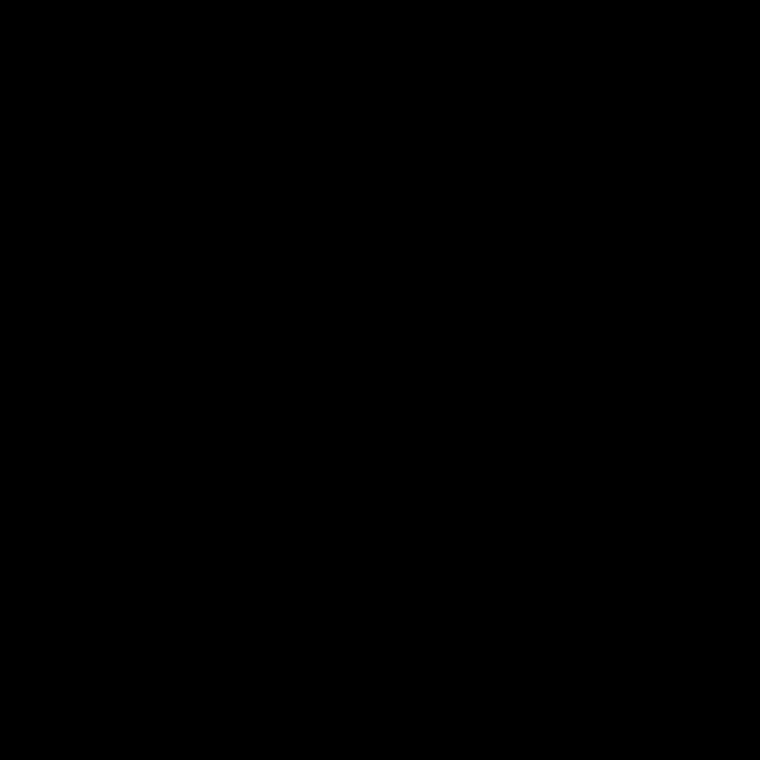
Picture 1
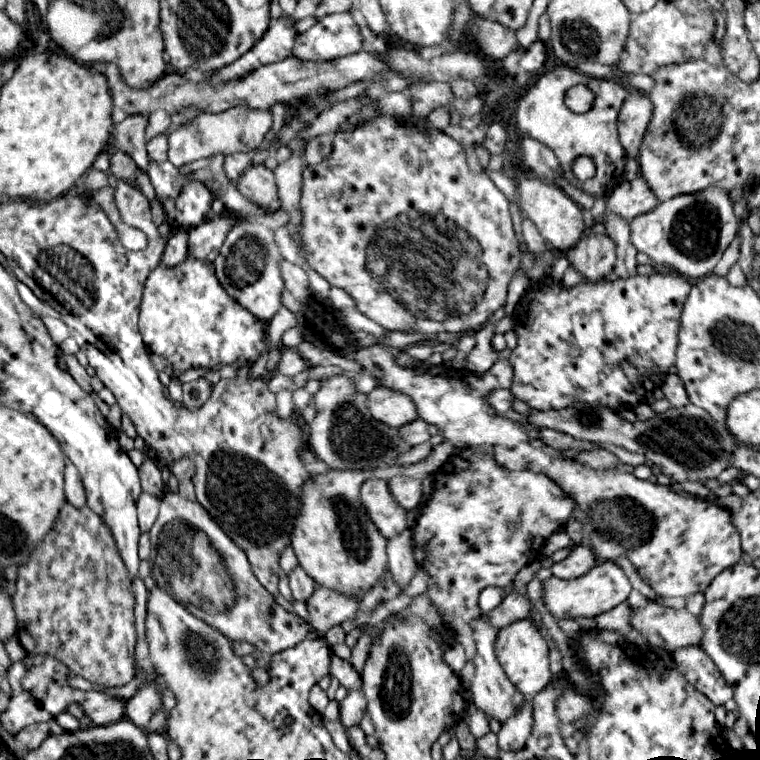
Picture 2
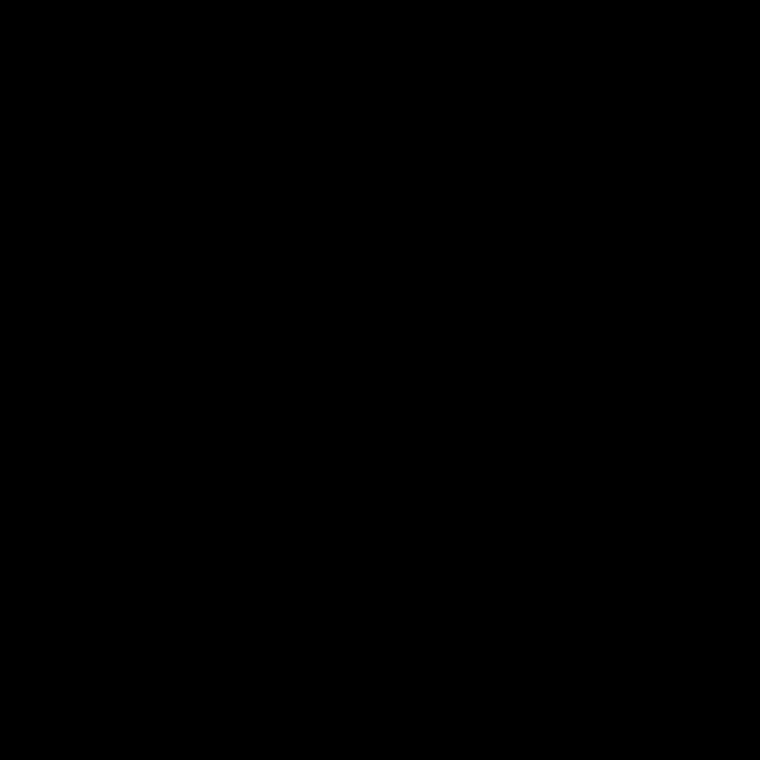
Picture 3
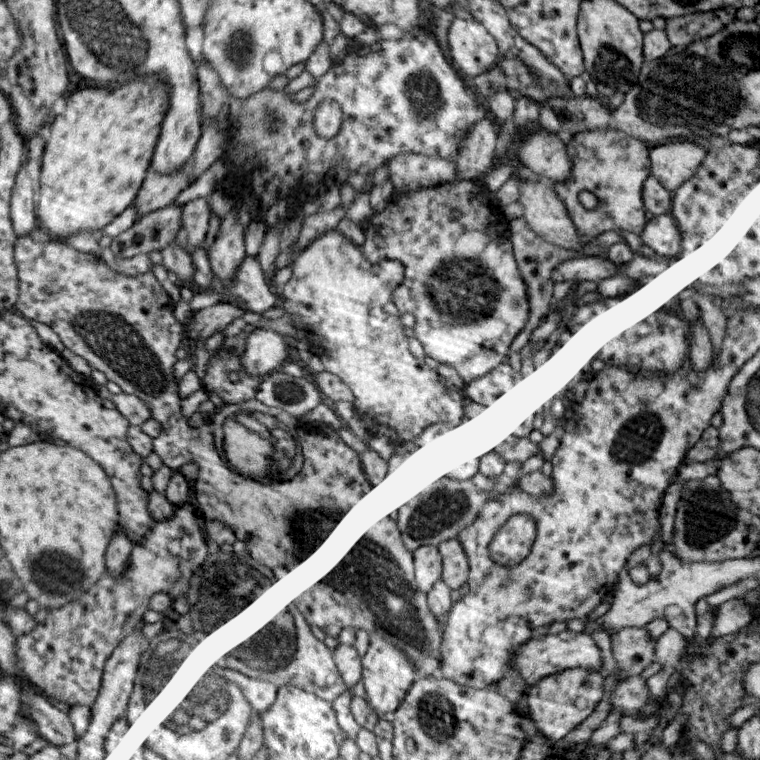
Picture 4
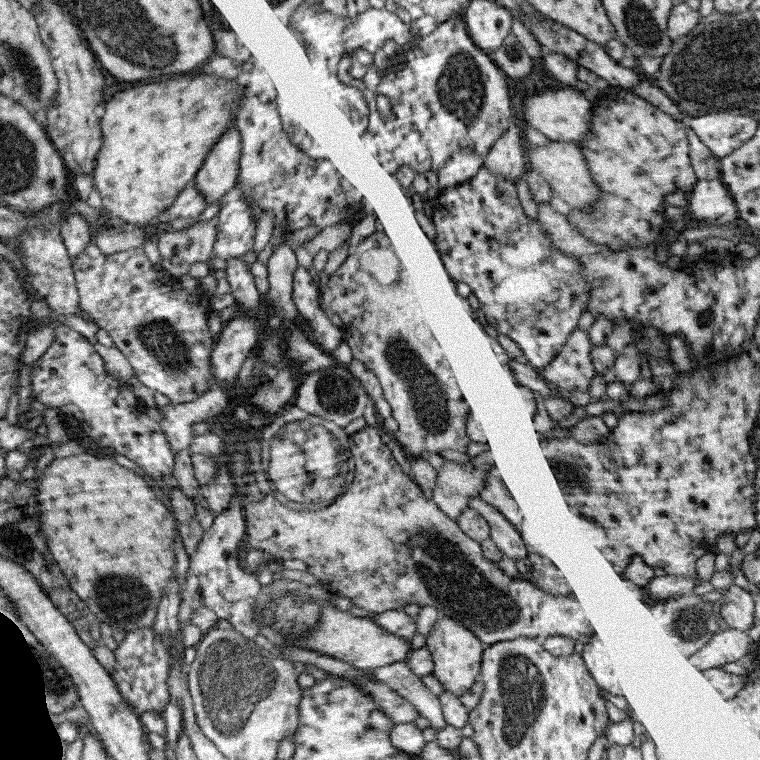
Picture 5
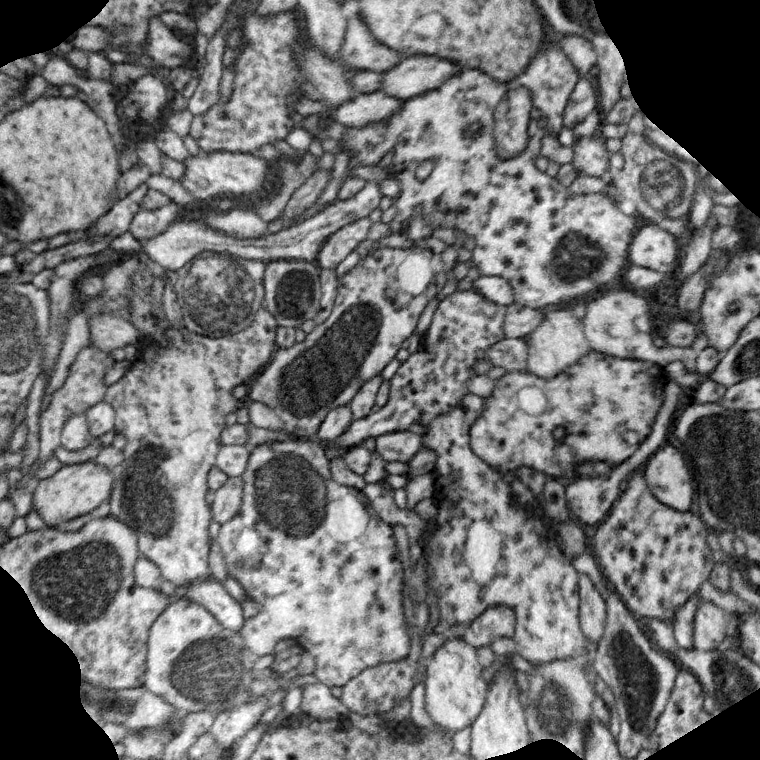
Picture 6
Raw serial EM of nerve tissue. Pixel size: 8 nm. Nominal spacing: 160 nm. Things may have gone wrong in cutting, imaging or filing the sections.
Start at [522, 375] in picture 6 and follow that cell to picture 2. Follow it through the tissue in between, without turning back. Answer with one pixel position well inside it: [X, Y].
[541, 114]

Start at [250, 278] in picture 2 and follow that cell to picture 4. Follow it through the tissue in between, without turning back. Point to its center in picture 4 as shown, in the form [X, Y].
[265, 353]

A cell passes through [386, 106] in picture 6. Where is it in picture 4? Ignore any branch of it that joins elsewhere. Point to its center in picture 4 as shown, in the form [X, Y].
[195, 217]

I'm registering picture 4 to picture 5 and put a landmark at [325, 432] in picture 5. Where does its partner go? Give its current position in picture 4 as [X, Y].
[277, 420]

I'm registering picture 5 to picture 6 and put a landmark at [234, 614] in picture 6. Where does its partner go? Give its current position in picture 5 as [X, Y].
[654, 582]

